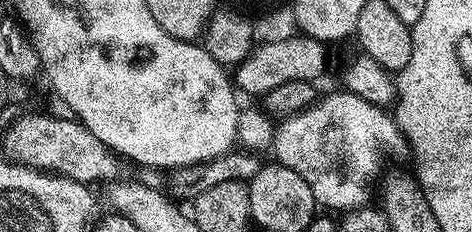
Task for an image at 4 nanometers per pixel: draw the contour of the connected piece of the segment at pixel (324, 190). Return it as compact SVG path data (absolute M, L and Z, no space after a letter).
M339 90L313 106L281 119L273 134L271 153L282 166L299 172L308 181L315 203L340 210L362 206L368 184L384 150L402 148L404 140L396 121L383 108L347 90Z

